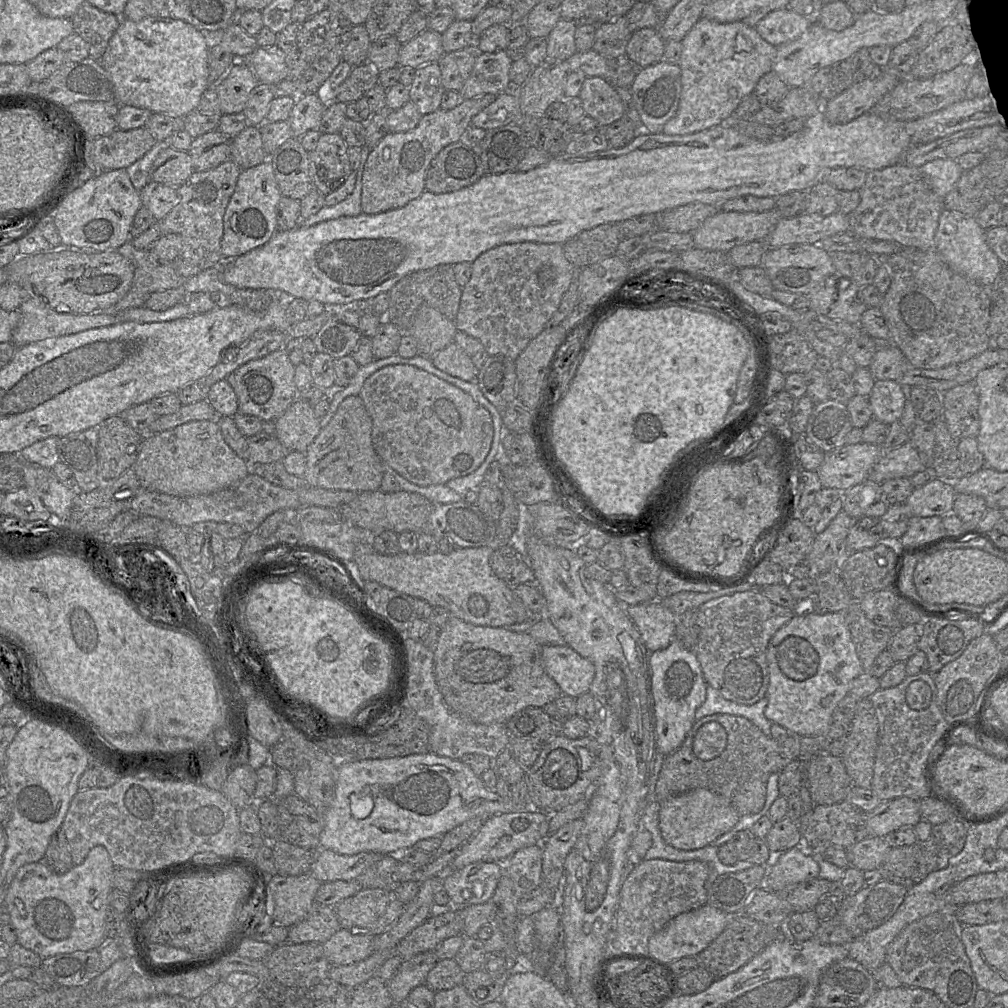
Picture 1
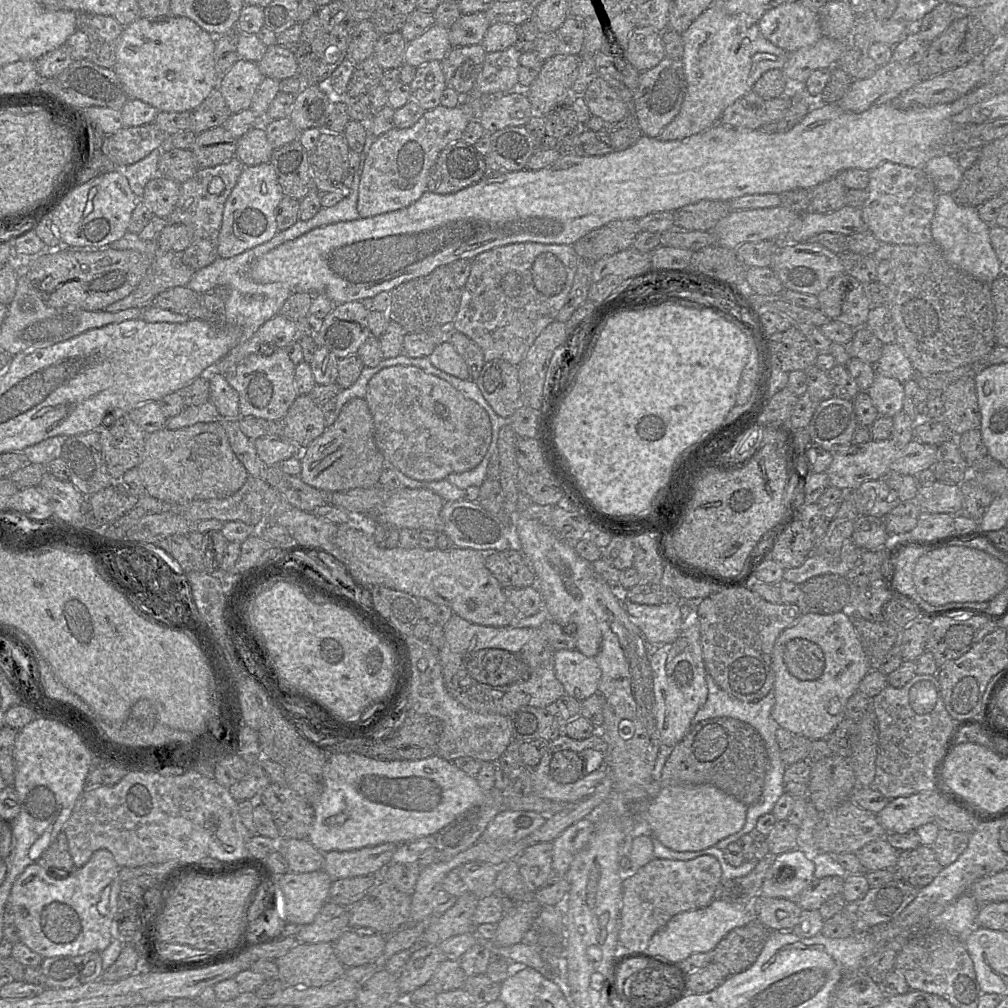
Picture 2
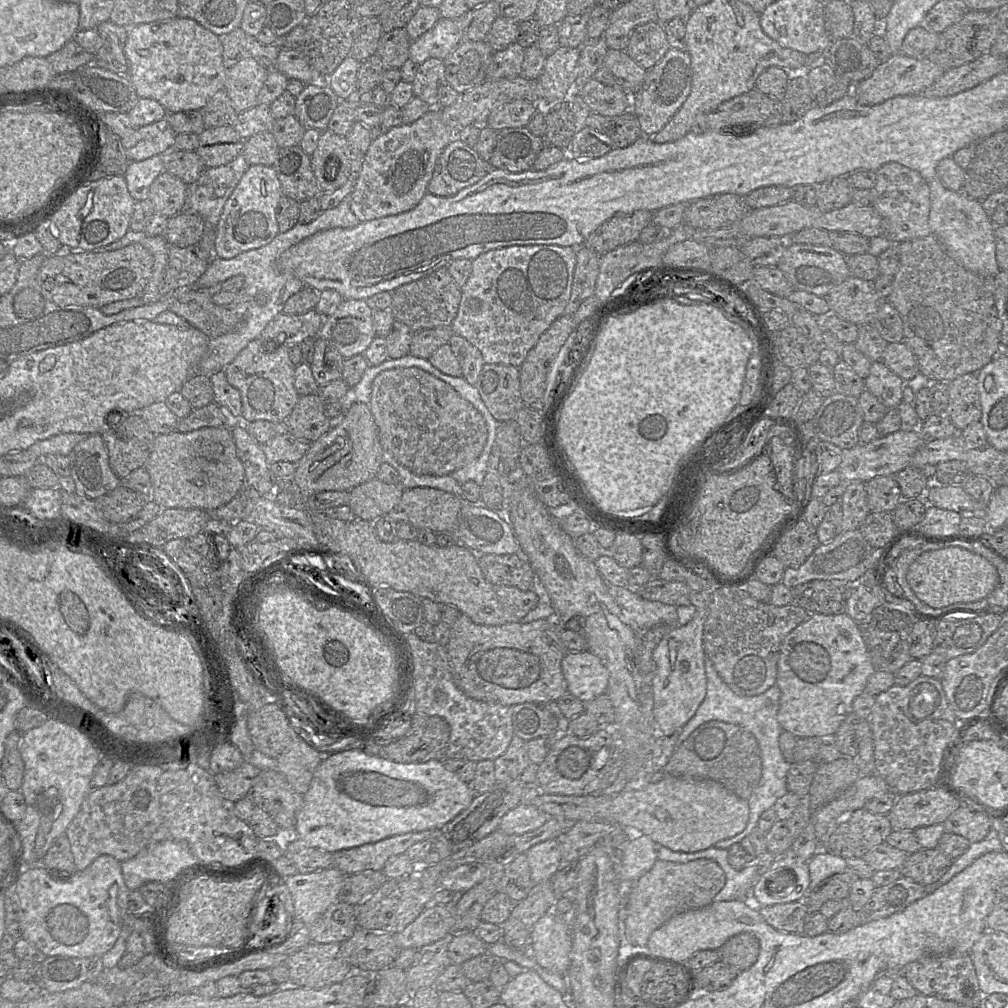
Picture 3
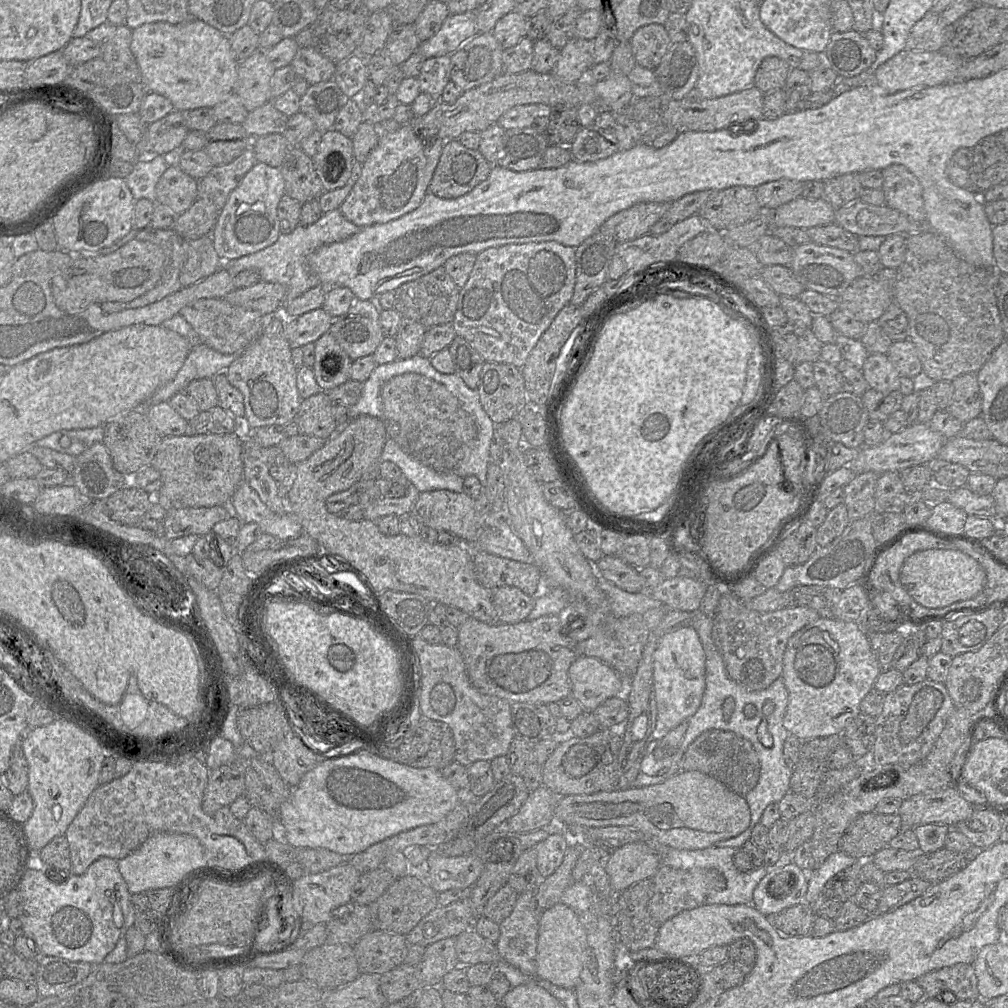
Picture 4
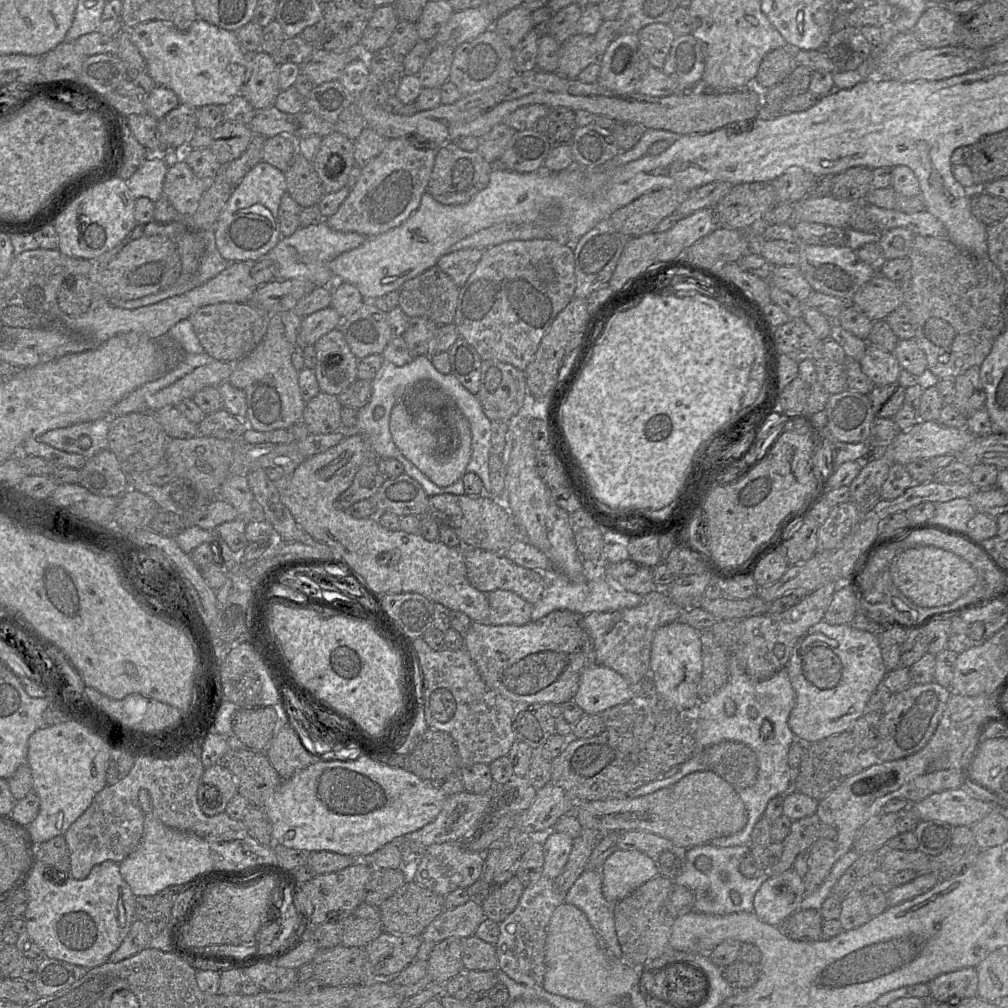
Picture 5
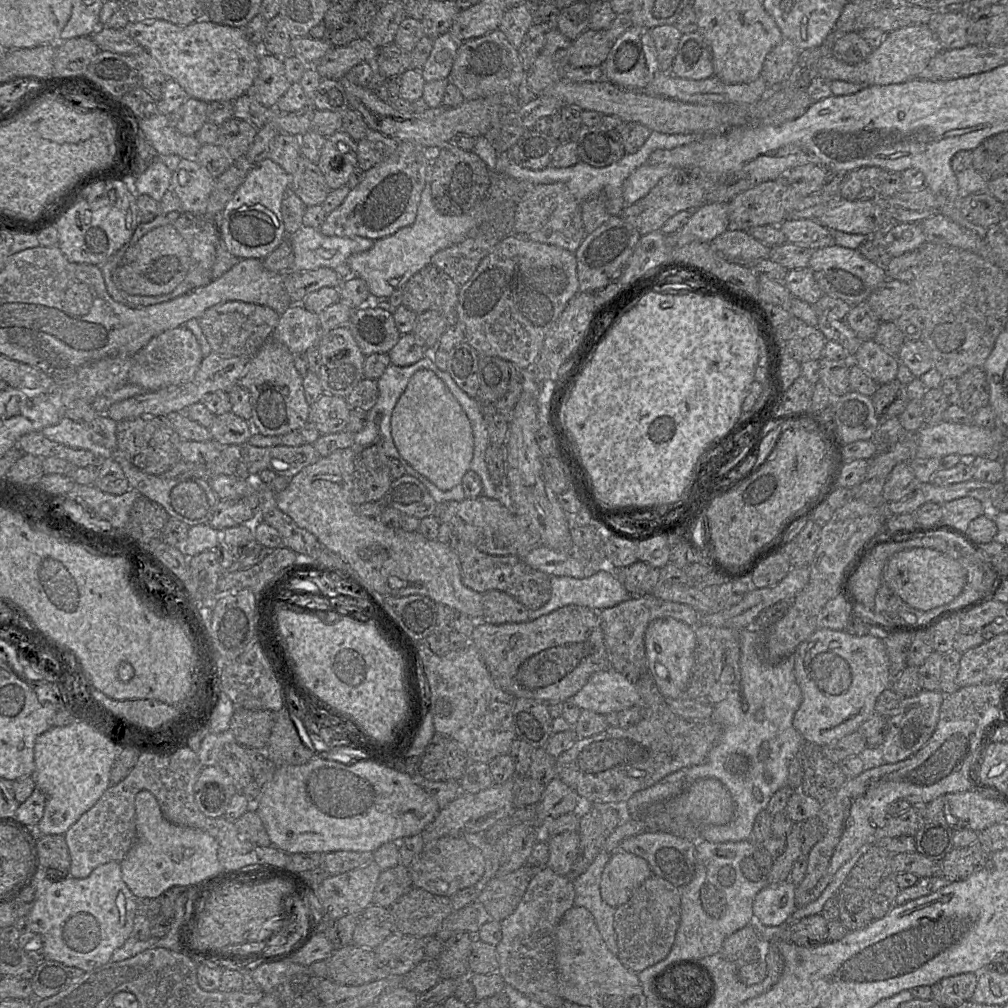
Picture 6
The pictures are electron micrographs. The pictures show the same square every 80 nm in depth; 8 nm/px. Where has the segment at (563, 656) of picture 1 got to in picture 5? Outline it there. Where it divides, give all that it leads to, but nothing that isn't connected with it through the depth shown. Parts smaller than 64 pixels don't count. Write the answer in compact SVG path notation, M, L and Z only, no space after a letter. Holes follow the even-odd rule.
M593 664L587 667L573 700L584 713L598 714L633 699L633 686L613 669Z

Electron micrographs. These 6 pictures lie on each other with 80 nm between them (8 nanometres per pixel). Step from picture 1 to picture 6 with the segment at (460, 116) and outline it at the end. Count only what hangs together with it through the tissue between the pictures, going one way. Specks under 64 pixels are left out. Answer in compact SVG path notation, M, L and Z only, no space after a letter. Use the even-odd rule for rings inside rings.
M400 142L391 157L365 171L362 181L350 190L343 203L327 215L320 232L326 236L379 240L411 225L426 185L430 158L430 152Z

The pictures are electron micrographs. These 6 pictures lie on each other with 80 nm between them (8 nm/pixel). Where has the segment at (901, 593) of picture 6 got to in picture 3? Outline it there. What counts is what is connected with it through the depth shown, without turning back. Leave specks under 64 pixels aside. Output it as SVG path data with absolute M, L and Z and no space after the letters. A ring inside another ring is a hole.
M958 547L922 553L910 565L906 579L916 597L932 608L979 601L999 584L999 575L993 564L978 554Z

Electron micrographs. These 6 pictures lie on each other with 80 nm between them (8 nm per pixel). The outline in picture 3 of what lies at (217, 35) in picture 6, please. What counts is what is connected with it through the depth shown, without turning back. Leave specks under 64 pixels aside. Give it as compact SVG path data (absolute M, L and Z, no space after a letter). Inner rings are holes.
M175 17L132 25L124 46L128 61L127 76L139 98L159 102L167 113L201 110L220 90L224 90L227 68L223 63L221 38L189 18Z

